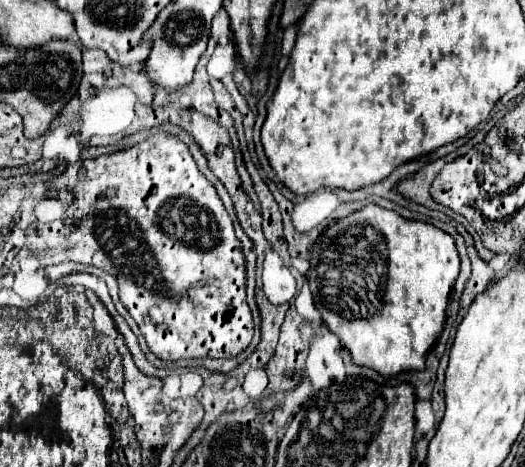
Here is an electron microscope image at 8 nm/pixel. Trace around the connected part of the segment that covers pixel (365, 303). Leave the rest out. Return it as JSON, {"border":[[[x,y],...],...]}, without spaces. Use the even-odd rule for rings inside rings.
{"border":[[[368,204],[364,206],[362,210],[356,210],[352,214],[348,214],[346,218],[340,218],[336,220],[332,226],[328,226],[320,238],[314,242],[314,246],[310,248],[310,268],[308,268],[308,286],[314,294],[314,304],[326,324],[326,328],[330,332],[334,332],[342,346],[352,354],[352,360],[354,364],[358,366],[368,366],[368,368],[374,368],[376,372],[384,374],[384,376],[394,376],[394,374],[400,374],[404,370],[422,370],[424,368],[424,362],[426,362],[426,354],[428,350],[432,348],[432,344],[436,342],[436,338],[440,336],[442,332],[442,324],[444,324],[444,318],[446,318],[446,304],[448,304],[448,296],[450,296],[450,290],[458,278],[458,272],[460,272],[460,258],[458,258],[458,252],[456,252],[456,242],[450,234],[442,232],[440,228],[432,226],[432,224],[426,224],[426,222],[420,222],[420,220],[410,220],[410,218],[402,218],[398,212],[394,210],[386,210],[386,208],[380,208],[376,204]],[[368,262],[374,262],[376,264],[376,276],[370,276],[368,274]]]}

